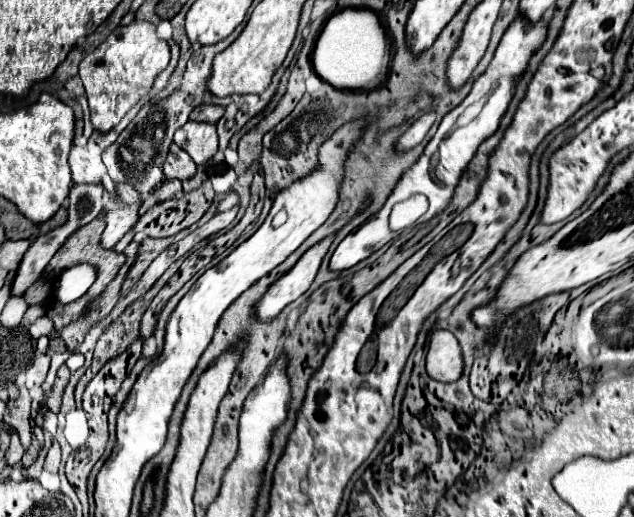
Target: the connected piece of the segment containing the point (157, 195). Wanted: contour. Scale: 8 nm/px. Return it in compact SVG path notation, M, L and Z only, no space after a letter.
M166 180L166 182L164 182L152 196L148 196L148 198L154 198L156 204L158 204L158 202L164 202L164 200L176 196L178 190L182 190L182 184L180 184L178 180Z

